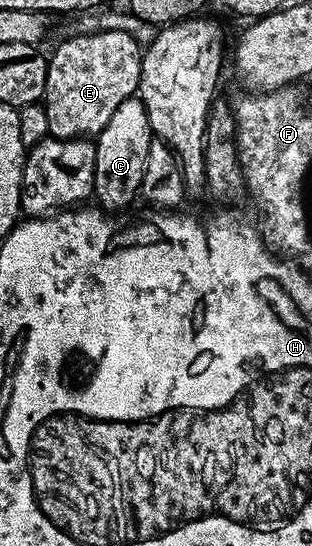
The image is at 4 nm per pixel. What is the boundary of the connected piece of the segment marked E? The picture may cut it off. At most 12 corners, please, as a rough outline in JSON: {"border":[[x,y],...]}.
{"border":[[82,31],[48,57],[49,136],[93,138],[141,87],[142,45]]}

